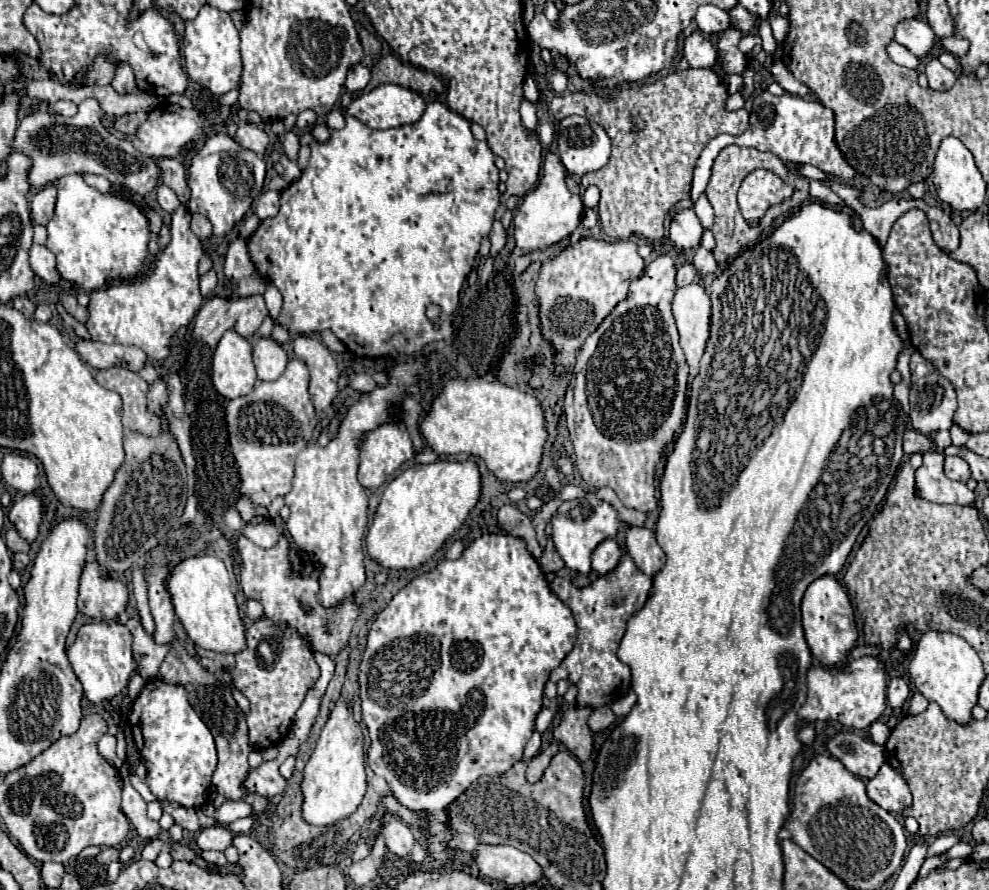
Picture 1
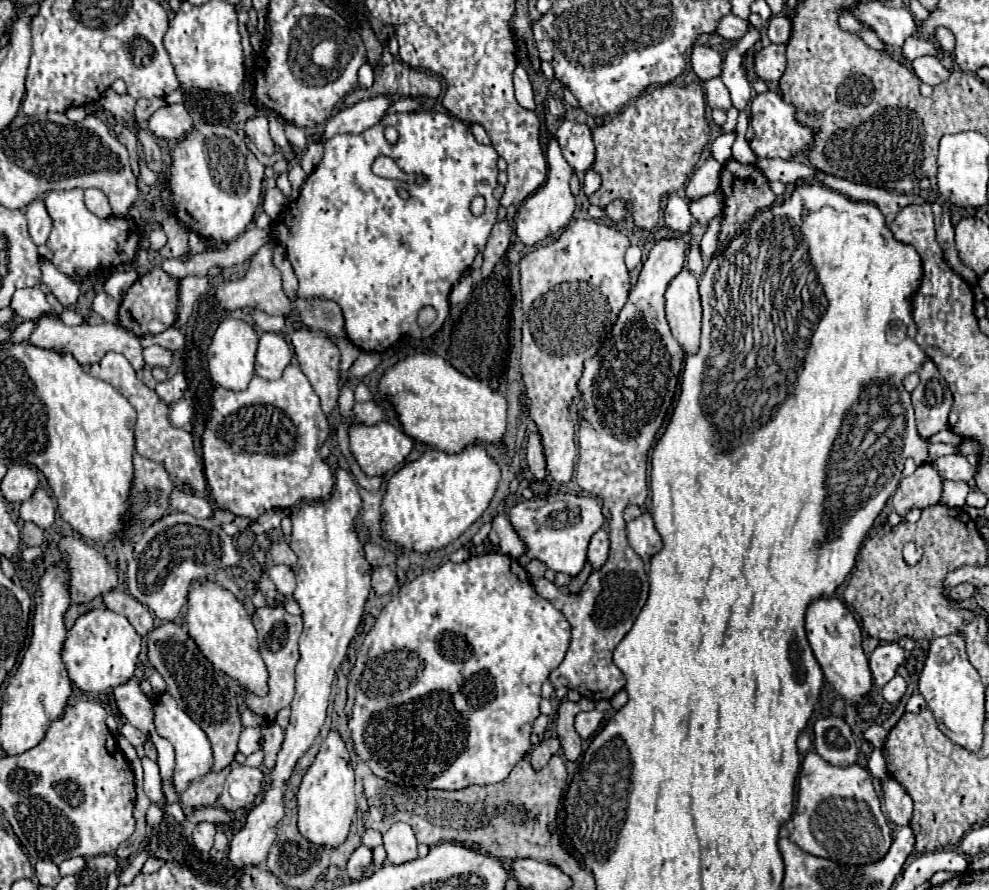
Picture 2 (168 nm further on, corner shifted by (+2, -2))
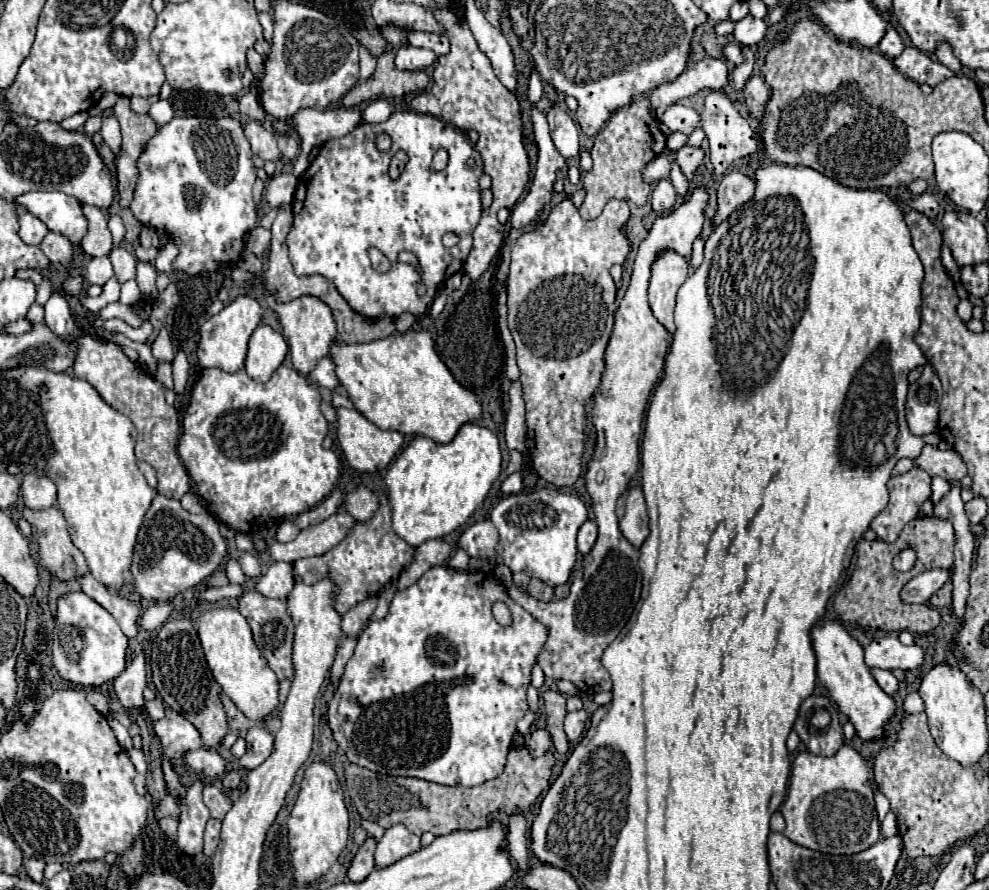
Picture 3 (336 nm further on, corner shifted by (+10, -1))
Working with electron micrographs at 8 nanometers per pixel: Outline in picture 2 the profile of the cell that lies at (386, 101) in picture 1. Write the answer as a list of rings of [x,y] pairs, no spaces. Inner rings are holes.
[[[376,96],[368,100],[360,100],[358,104],[340,110],[336,116],[332,116],[322,132],[324,140],[330,140],[336,134],[360,134],[372,124],[378,124],[390,106],[388,96]]]

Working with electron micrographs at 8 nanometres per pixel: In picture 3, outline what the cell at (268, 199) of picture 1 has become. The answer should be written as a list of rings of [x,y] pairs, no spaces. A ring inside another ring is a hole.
[[[278,173],[270,177],[264,197],[272,209],[276,209],[282,203],[292,203],[296,191],[296,177],[292,173]]]

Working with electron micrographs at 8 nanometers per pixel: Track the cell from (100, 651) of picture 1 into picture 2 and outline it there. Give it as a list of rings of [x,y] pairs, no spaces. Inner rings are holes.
[[[94,608],[82,614],[68,630],[68,638],[62,648],[62,660],[66,664],[70,680],[86,694],[98,694],[130,680],[136,670],[142,638],[136,634],[126,616],[108,608]]]

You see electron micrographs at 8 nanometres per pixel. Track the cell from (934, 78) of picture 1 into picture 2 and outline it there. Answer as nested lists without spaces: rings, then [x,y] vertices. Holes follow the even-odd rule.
[[[920,56],[912,62],[912,68],[914,68],[914,74],[930,86],[938,86],[938,84],[946,82],[950,76],[950,70],[946,70],[940,64],[938,56]]]

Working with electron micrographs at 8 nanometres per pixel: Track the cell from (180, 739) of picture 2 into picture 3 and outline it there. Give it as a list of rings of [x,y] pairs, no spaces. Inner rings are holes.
[[[166,707],[166,715],[154,721],[152,727],[162,743],[162,755],[172,763],[180,763],[188,751],[202,747],[202,739],[196,727],[170,707]]]

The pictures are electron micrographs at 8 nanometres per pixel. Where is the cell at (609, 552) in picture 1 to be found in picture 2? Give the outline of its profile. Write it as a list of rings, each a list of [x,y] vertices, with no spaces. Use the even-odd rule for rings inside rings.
[[[600,528],[588,544],[588,562],[592,564],[594,570],[602,568],[602,564],[608,558],[608,550],[610,550],[610,542],[608,542],[608,532],[604,528]]]

